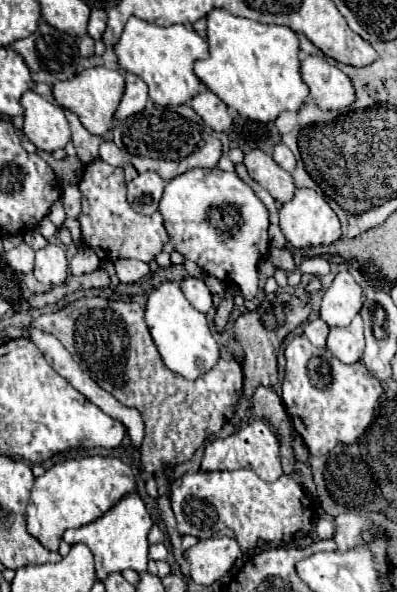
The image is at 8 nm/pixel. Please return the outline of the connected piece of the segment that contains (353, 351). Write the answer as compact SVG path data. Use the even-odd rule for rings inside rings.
M357 315L349 327L333 327L327 337L327 349L343 363L357 363L363 355L363 321Z

